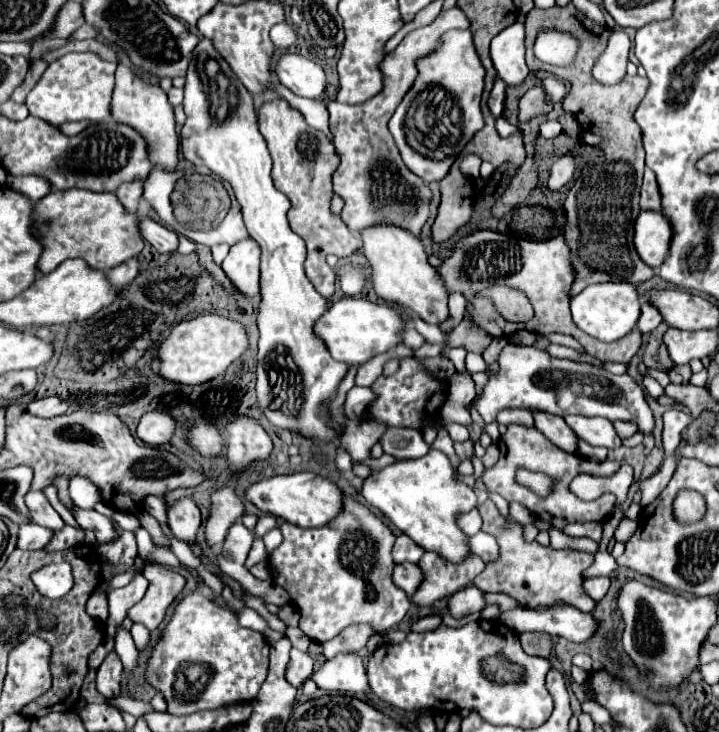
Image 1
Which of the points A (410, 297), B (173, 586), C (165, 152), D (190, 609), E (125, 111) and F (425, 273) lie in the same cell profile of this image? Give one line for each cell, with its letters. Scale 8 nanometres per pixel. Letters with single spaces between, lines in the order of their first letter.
A F
B
C E
D

